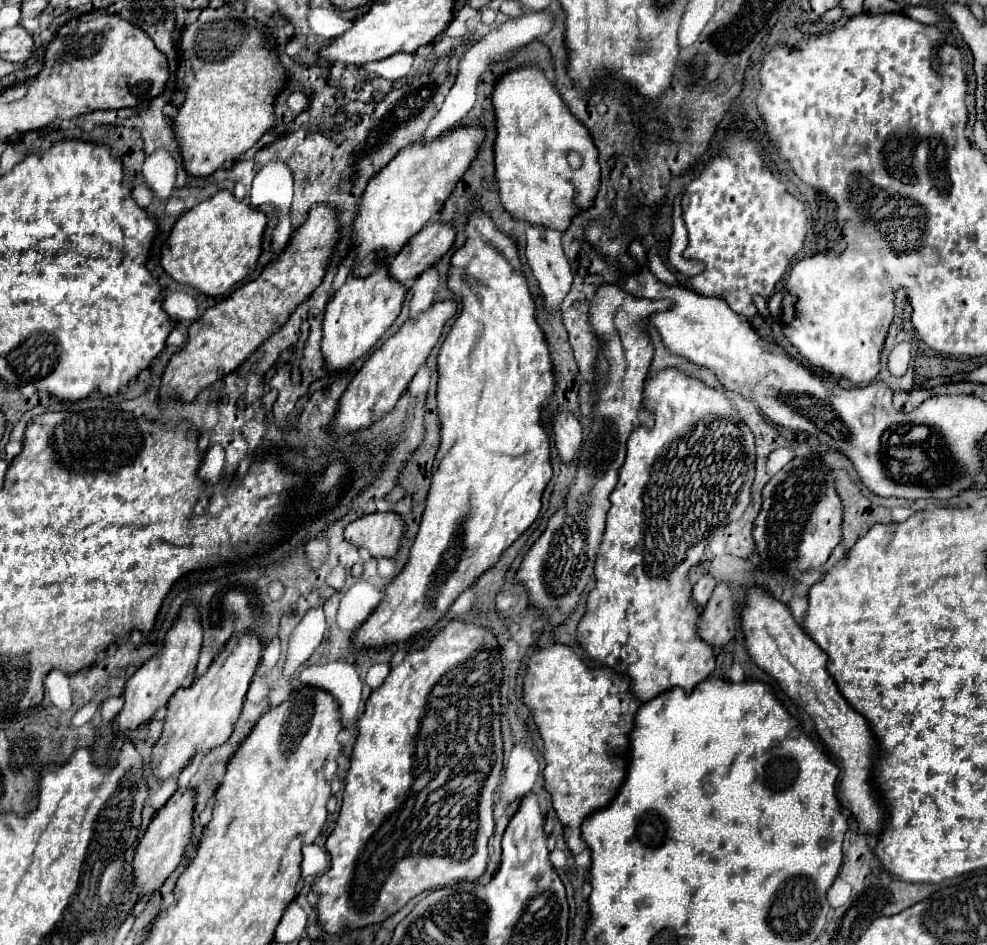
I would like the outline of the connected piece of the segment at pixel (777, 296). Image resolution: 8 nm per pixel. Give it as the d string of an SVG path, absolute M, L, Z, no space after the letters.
M777 291L771 298L767 301L767 308L770 311L772 319L775 323L778 323L776 317L781 312L781 301L783 298L783 294L781 291Z

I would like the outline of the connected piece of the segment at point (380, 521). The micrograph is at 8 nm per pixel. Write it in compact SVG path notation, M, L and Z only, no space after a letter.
M371 513L345 529L345 539L365 547L371 557L393 557L405 533L405 521L397 513Z

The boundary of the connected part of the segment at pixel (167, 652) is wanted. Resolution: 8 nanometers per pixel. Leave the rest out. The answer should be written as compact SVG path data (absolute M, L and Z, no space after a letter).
M187 605L187 607L183 607L183 611L181 611L177 623L173 625L173 629L167 633L163 653L153 657L153 659L149 659L127 681L125 693L123 693L123 699L125 699L123 709L119 711L119 715L113 721L115 735L119 731L137 729L143 723L149 723L155 717L155 713L161 707L167 705L169 697L177 689L189 687L189 683L193 683L193 679L195 679L195 665L197 665L199 651L201 651L201 641L203 641L203 629L199 625L199 611L197 611L195 605Z

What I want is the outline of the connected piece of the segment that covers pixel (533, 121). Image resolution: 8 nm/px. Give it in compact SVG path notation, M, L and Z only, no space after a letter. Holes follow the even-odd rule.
M519 67L503 75L493 91L493 109L497 115L495 179L505 211L517 221L565 233L579 211L593 207L599 191L593 139L537 67ZM569 153L581 157L579 169L569 165Z

